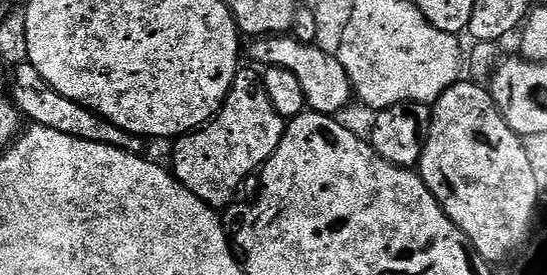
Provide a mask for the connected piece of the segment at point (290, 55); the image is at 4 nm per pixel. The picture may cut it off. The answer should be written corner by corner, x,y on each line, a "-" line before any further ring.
292,34
257,37
248,44
247,55
265,67
287,69
299,77
299,85
303,85
305,102
308,110
318,111
321,115
336,116
337,111
351,103
351,88
347,73
336,55
328,55
323,49
312,43
304,43
294,39

